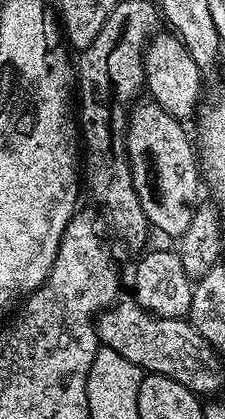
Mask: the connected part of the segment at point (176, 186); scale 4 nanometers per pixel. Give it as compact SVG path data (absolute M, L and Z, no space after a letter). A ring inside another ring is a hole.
M150 100L144 101L144 106L136 105L127 119L127 159L131 165L131 187L137 192L137 200L145 212L148 223L155 226L163 234L168 234L171 240L178 240L189 228L195 215L195 207L201 201L201 171L197 161L197 150L193 138L187 135L187 130L180 119L169 116L165 108Z

